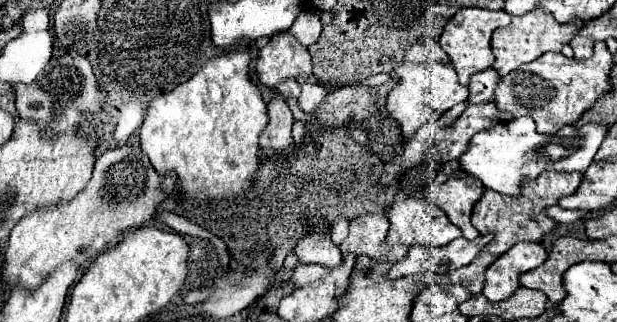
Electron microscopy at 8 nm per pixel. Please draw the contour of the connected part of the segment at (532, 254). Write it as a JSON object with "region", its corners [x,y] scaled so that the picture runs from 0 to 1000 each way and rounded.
{"region":[[[843,752],[817,783],[788,832],[788,870],[781,913],[794,938],[810,938],[830,919],[843,894],[840,857],[846,845],[872,832],[888,801],[885,776],[872,752]]]}

